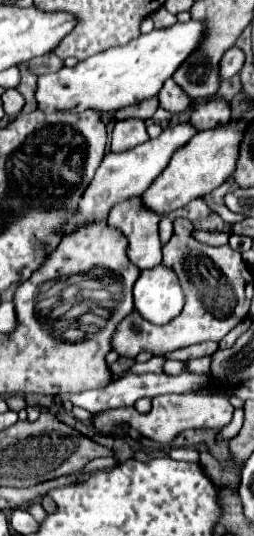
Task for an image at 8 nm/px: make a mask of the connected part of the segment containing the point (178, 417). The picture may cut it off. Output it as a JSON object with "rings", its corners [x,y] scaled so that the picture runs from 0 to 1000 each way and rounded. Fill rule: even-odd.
{"rings":[[[646,735],[630,743],[598,746],[598,765],[583,772],[543,772],[535,761],[472,761],[472,765],[417,765],[417,772],[378,772],[370,776],[370,795],[394,806],[449,806],[472,795],[520,795],[559,810],[638,828],[665,828],[693,817],[693,810],[724,802],[772,802],[772,799],[850,799],[874,802],[882,795],[906,791],[921,772],[913,754],[898,750],[890,739],[819,739],[819,735]],[[638,806],[638,810],[622,810]]]}

